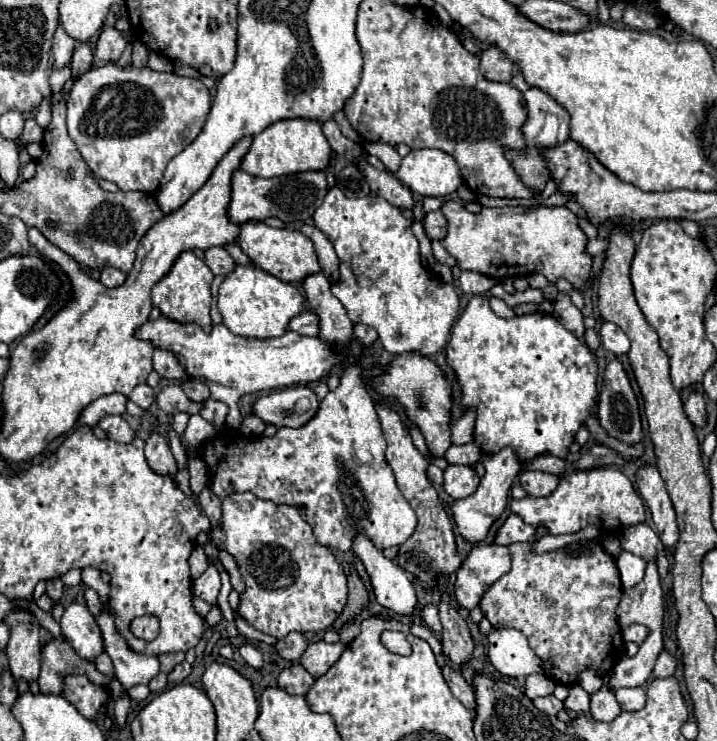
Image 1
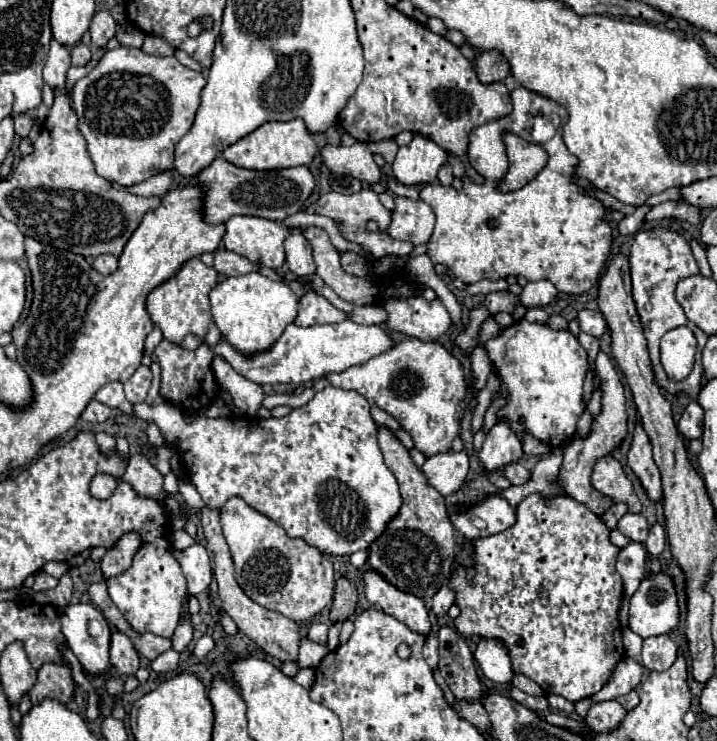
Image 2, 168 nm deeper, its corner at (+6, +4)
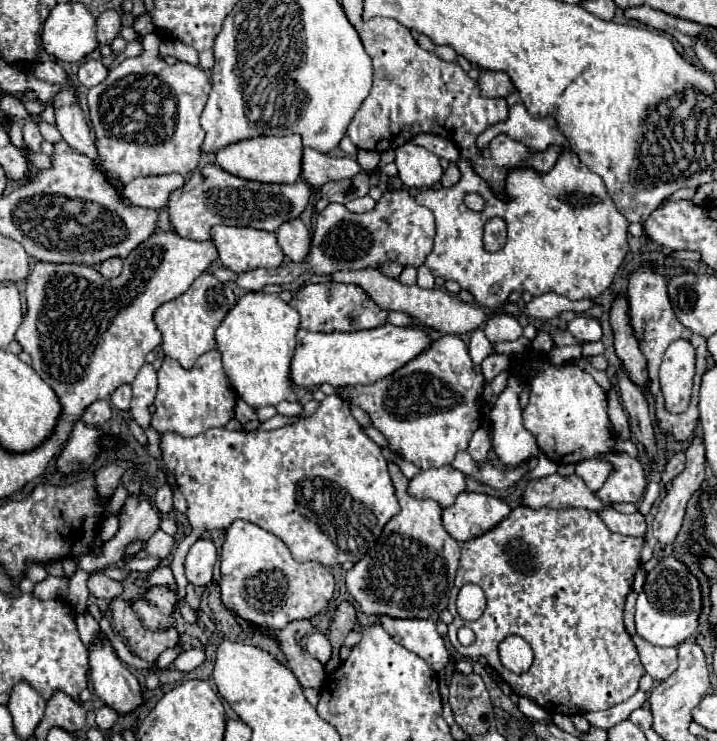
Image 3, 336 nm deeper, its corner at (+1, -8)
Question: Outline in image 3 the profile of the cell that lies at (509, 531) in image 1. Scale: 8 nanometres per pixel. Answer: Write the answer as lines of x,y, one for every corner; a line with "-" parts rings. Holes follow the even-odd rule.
464,490
452,506
442,510
442,524
454,540
466,542
494,528
494,524
504,520
508,514
510,508
504,500

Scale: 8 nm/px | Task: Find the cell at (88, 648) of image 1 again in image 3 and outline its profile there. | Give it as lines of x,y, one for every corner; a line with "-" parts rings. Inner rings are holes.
110,642
90,648
90,680
98,698
120,716
134,712
144,702
138,678
116,656

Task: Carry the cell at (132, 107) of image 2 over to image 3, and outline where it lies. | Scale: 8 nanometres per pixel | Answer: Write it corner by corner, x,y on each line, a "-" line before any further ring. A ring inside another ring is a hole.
146,34
142,42
144,52
140,56
122,60
114,70
110,70
108,78
90,88
86,96
88,120
96,136
102,164
106,164
106,172
110,172
110,176
118,176
124,184
138,176
162,176
172,172
188,174
198,166
202,158
204,130
200,126
200,114
210,94
208,74
200,66
192,66
186,62
176,62
172,66
166,64
158,52
158,34

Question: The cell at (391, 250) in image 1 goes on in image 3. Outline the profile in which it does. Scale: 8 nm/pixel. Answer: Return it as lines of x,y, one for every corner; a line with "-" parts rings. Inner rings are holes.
366,194
364,198
356,198
356,200
352,200
352,202
348,202
346,204
346,208
350,210
350,212
368,212
368,210
372,210
374,208
374,200

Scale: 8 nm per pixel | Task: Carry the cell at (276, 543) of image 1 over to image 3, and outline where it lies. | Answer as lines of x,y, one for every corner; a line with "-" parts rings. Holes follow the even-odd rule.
244,520
232,522
230,528
226,530
226,540
222,544
220,554
220,600
230,614
234,612
236,616
240,616
242,620
250,622
260,630
282,630
286,624
294,620
314,618
328,606
332,594
334,594
332,572
318,562
310,564
296,562
286,544
278,536

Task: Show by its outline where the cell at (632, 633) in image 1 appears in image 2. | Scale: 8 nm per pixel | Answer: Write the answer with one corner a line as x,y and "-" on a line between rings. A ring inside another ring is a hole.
649,574
631,596
629,630
641,638
671,632
679,622
677,594
665,574

